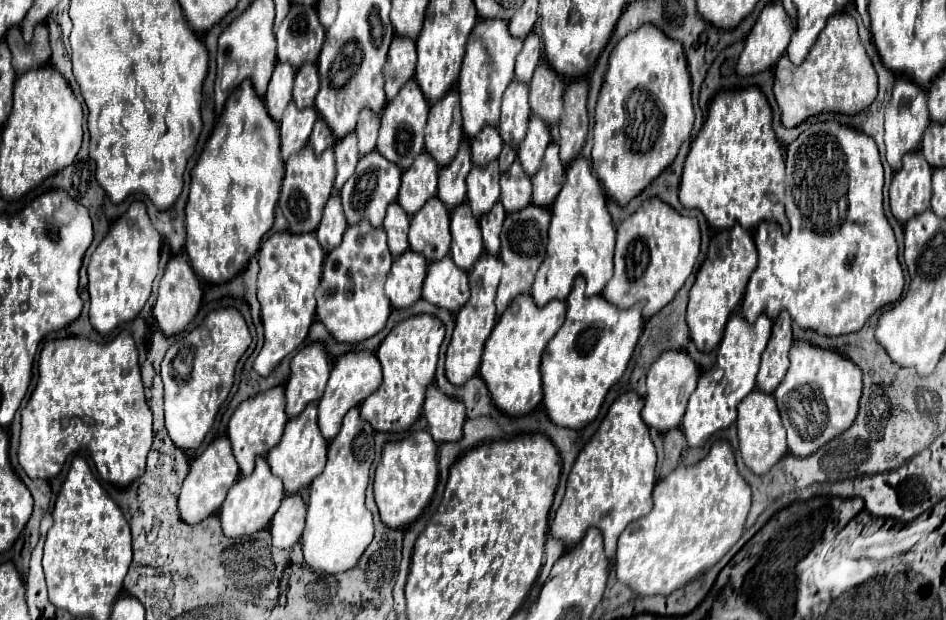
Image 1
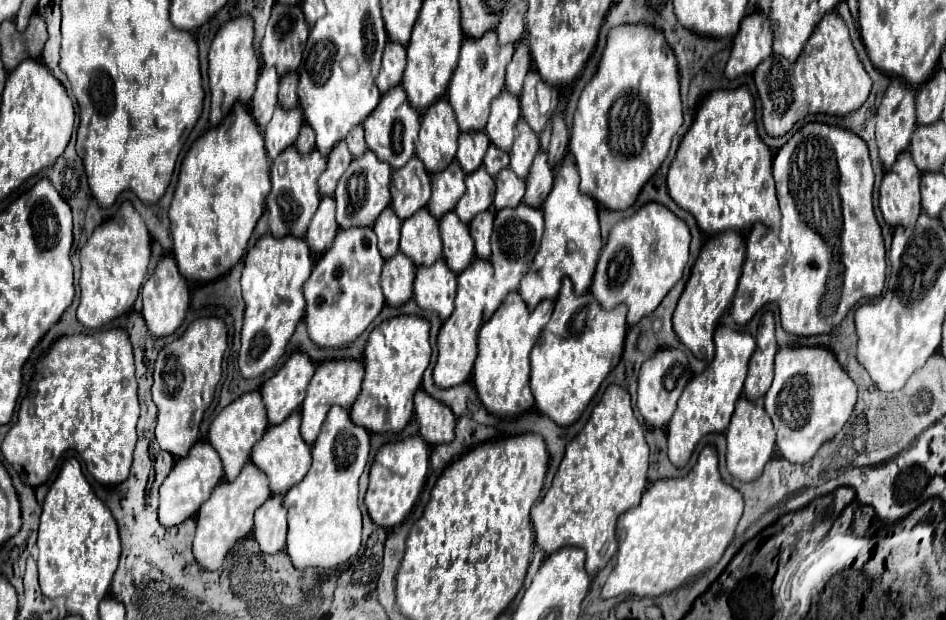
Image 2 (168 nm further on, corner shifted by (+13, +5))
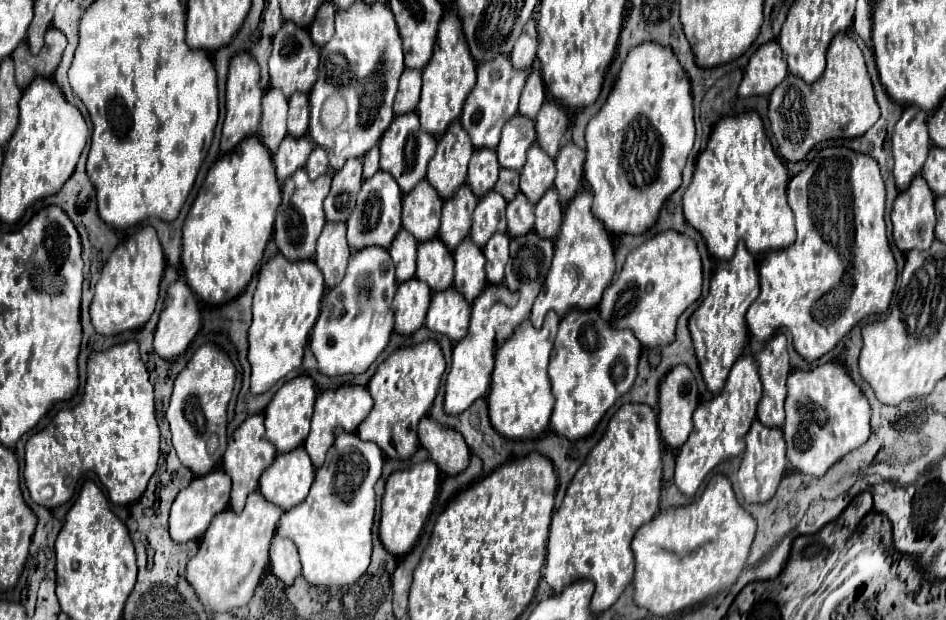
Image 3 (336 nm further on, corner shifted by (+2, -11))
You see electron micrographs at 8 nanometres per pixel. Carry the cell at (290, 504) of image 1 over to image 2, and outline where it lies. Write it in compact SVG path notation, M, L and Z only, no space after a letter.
M270 496L254 514L254 538L260 550L266 554L276 554L284 550L286 542L286 508L282 506L282 496Z

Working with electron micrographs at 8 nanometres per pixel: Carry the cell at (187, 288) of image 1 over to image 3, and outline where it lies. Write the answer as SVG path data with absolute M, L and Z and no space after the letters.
M185 280L171 282L155 330L155 352L161 358L175 358L191 344L201 326L199 304Z

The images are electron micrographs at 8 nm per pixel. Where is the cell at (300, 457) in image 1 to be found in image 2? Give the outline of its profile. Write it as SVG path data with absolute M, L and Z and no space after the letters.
M294 412L278 426L270 426L266 430L266 436L262 436L262 440L254 446L250 460L252 460L252 464L258 466L258 470L262 470L268 476L272 494L282 496L288 488L298 484L310 470L310 460L312 460L310 446L300 436L300 412Z

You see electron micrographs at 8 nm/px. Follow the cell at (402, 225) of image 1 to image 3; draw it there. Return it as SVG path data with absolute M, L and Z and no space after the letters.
M401 230L395 236L395 240L393 240L391 248L389 248L389 254L391 254L391 260L395 264L397 282L405 282L405 280L413 278L413 274L415 274L417 244L419 242L409 232L405 232L405 230Z

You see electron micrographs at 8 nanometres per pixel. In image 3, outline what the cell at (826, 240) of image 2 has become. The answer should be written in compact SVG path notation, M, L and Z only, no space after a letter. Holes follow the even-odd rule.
M845 146L823 148L805 170L791 178L787 186L789 206L795 214L797 238L793 246L769 250L761 262L761 294L747 310L747 328L751 336L759 342L765 342L775 328L789 328L793 336L795 350L807 360L813 362L835 348L835 344L865 316L881 314L889 308L895 282L897 282L897 264L887 240L885 228L885 186L879 174L879 164L861 152L855 152ZM847 168L849 170L849 204L847 204Z

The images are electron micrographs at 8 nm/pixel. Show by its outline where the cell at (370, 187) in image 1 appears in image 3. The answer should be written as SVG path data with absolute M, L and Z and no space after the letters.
M379 170L373 178L365 180L359 194L357 194L357 204L351 212L351 218L347 220L349 246L353 250L361 250L371 244L377 244L381 248L389 248L389 244L393 242L395 234L401 228L401 200L403 200L403 194L389 172Z

